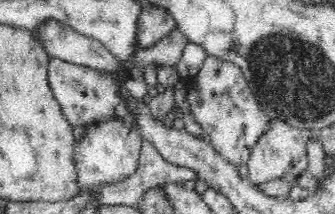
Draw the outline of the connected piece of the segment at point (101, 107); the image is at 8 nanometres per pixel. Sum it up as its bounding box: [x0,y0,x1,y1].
[48,58,127,127]

